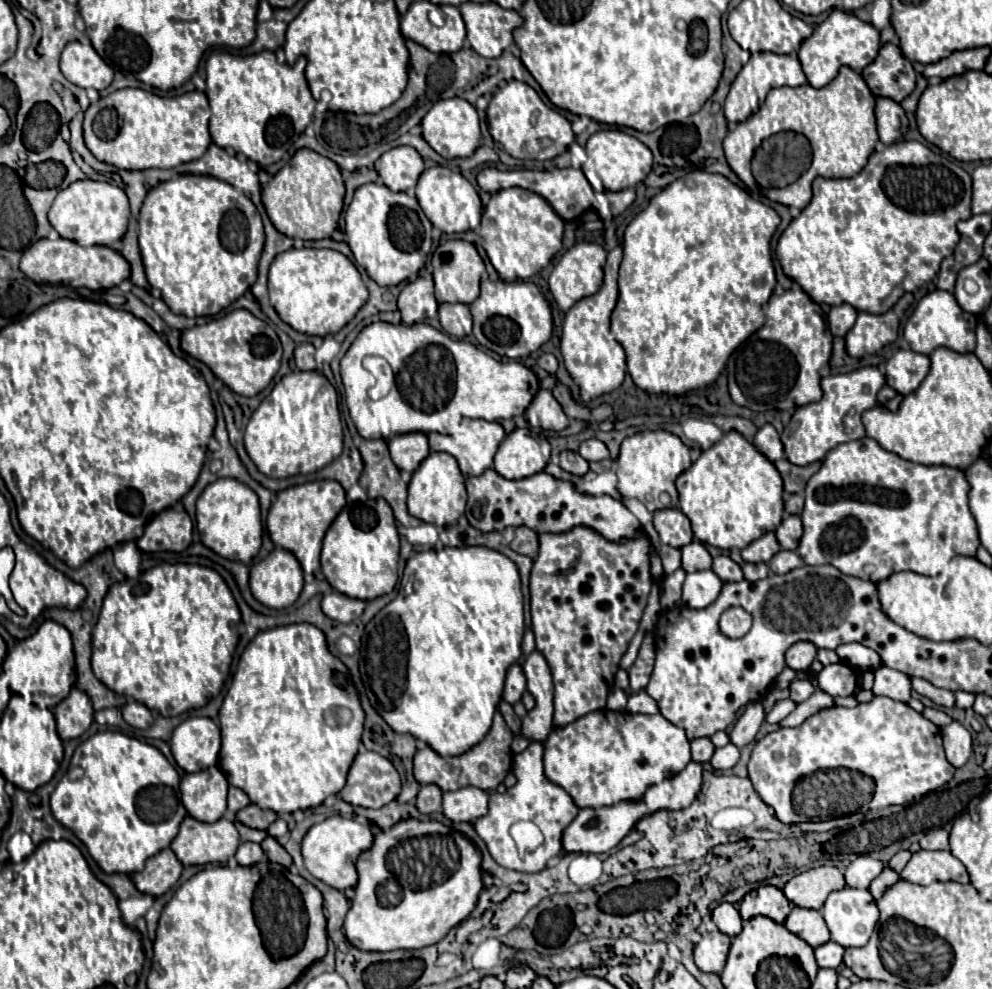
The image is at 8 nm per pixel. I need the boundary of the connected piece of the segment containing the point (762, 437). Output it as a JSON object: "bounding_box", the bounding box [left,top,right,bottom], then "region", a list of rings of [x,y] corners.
{"bounding_box":[754,424,784,462],"region":[[[764,424],[756,436],[754,436],[754,446],[770,460],[770,462],[776,462],[784,456],[784,450],[782,450],[782,442],[780,442],[780,434],[776,432],[776,428],[772,424]]]}

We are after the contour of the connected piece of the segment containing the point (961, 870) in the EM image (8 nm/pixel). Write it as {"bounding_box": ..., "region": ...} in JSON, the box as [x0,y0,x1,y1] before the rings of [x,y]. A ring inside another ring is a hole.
{"bounding_box":[900,850,970,886],"region":[[[920,850],[912,854],[906,868],[900,872],[900,878],[920,886],[930,886],[932,882],[938,882],[938,880],[940,882],[954,880],[960,884],[970,882],[970,876],[964,864],[956,856],[952,856],[950,850],[940,850],[940,852]]]}

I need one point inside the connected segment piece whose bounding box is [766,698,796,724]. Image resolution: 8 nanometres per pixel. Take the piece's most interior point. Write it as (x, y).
(782, 709)

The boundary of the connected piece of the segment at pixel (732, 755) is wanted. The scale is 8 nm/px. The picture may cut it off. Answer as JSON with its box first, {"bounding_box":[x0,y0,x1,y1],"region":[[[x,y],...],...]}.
{"bounding_box":[710,744,740,770],"region":[[[726,744],[722,748],[716,748],[710,764],[716,768],[716,770],[730,770],[732,766],[736,766],[740,758],[740,750],[734,746],[734,744]]]}

